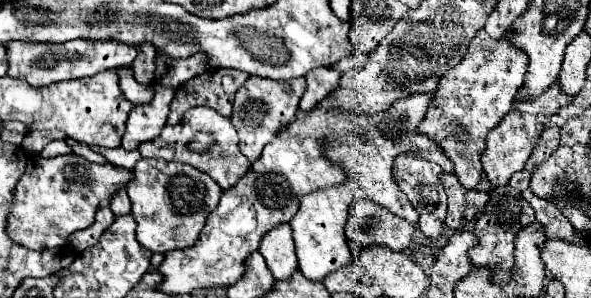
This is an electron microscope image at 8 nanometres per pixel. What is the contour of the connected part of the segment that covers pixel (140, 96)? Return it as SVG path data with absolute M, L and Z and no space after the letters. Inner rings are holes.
M120 67L122 71L122 91L126 91L126 99L130 99L134 105L148 103L150 95L154 95L154 87L142 87L134 77L130 69Z

